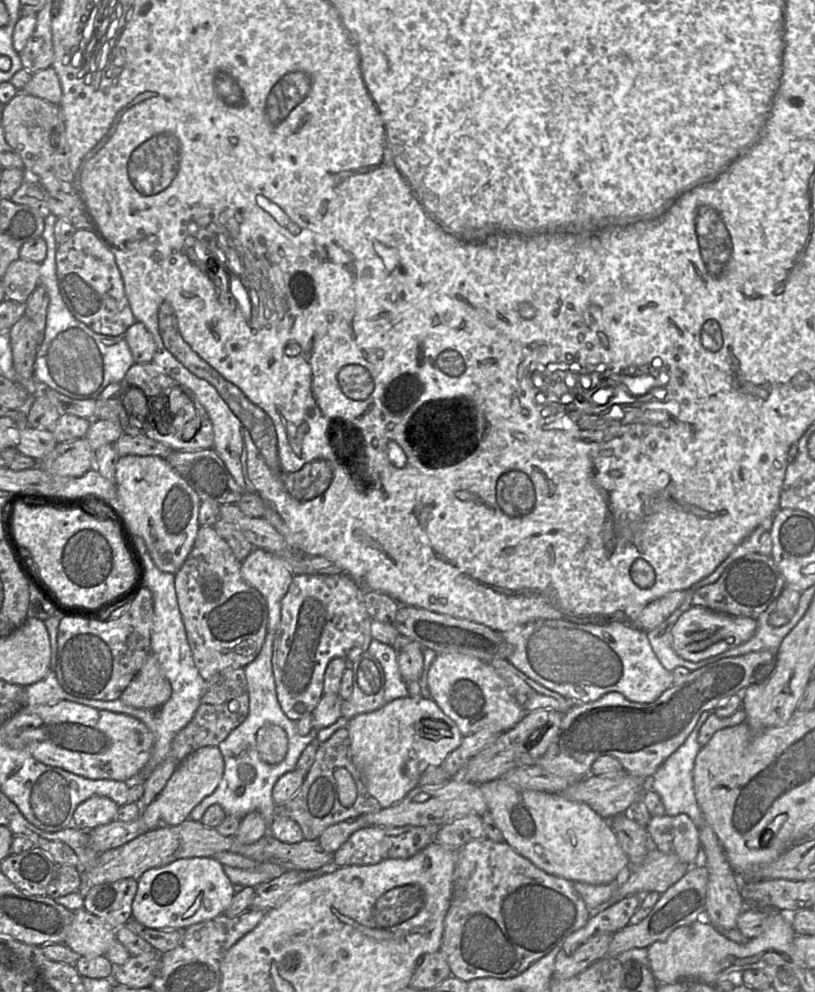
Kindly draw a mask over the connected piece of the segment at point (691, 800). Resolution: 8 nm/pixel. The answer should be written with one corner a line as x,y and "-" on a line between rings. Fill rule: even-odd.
705,711
701,714
693,731
683,744
660,765
648,783
649,789
653,789
660,796
666,815
676,816
678,814
685,814
689,816
698,828
703,824
704,817
695,796
693,769
695,758
702,748
698,742
698,733
710,714
710,711

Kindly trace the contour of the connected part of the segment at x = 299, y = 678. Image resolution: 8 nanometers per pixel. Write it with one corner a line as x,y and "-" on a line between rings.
340,573
340,574
336,574
336,575
322,575
322,574
299,574
299,575
294,575
292,582
289,586
289,589
286,593
286,595
284,596
283,600
282,600
282,604
281,604
281,620
280,620
280,624
279,627
275,633
275,638
274,638
274,643
273,643
273,650
272,650
272,669
273,669
273,674
274,674
274,679
275,679
275,687
276,687
276,694
277,694
277,699
278,702
281,706
281,709
283,710
283,712
285,713
285,715
293,721
298,721
299,719
303,718
304,716
308,715
308,714
312,714
314,709
316,708
318,702
320,701
322,695
323,695
323,685
324,685
324,674
325,674
325,670
326,667
328,665
328,663
335,658
343,658
345,659
348,663
353,663
361,654
363,654
365,651
367,651
369,644
371,642
372,635
371,635
371,618
366,610
365,607
365,603
363,600
363,596
364,596
364,590
369,590
369,589
365,589
363,588
358,582
356,582
354,579
352,579
348,574
346,573

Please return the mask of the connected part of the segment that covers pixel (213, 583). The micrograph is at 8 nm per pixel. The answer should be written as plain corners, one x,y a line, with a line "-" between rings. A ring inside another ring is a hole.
200,526
191,552
189,553
181,568
174,574
174,584
177,602
185,627
187,640
192,652
193,660
199,674
205,681
209,680
216,673
227,668
244,668
257,657
268,633
268,607
266,600
257,589
250,586
242,578
241,562
235,558
227,542
217,534
213,526

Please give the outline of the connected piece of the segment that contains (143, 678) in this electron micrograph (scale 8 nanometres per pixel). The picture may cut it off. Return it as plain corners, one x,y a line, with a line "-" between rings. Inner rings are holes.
150,652
120,700
134,708
155,709
167,702
171,694
171,685
162,674
156,656

